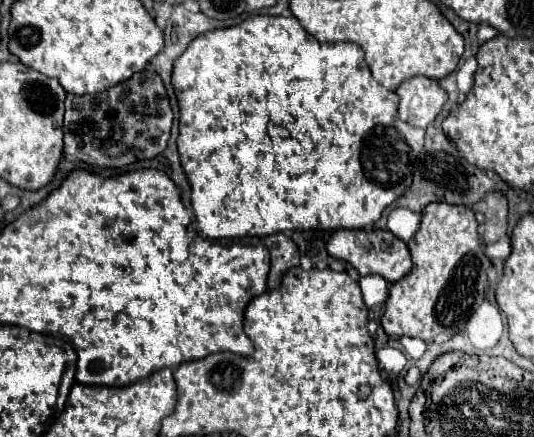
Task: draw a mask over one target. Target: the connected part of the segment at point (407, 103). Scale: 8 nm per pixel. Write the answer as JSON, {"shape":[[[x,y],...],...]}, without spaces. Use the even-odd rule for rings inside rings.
{"shape":[[[422,75],[410,77],[400,83],[396,89],[400,97],[398,117],[412,127],[428,127],[432,119],[440,113],[440,107],[446,103],[448,95],[438,85],[436,79],[428,79]]]}

